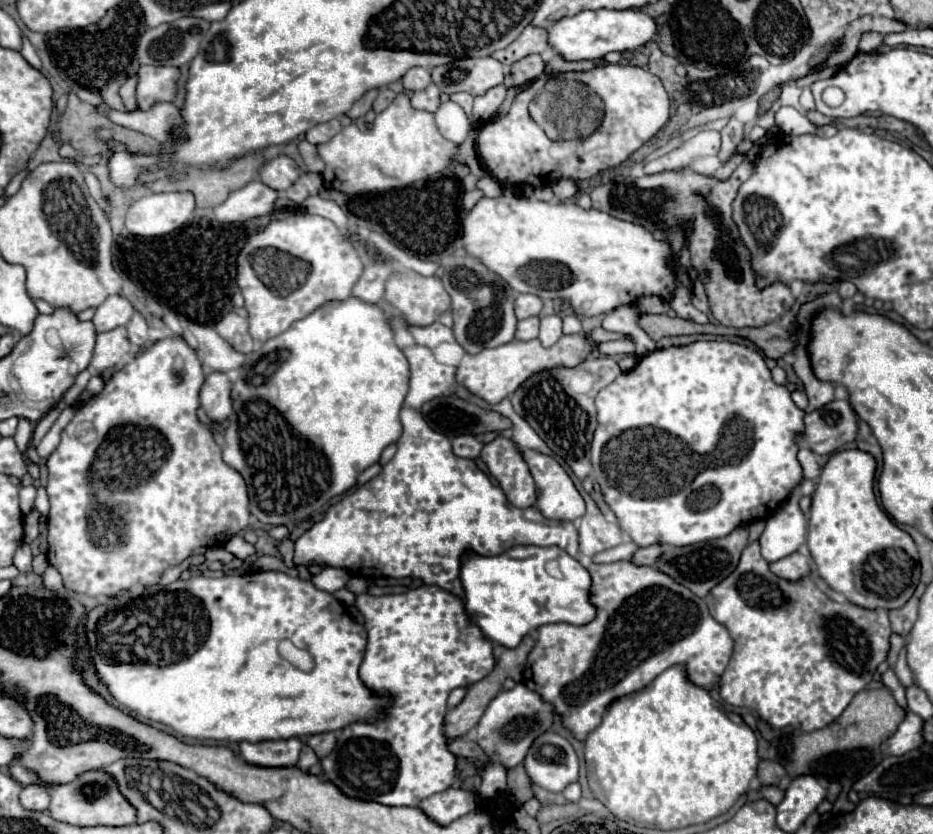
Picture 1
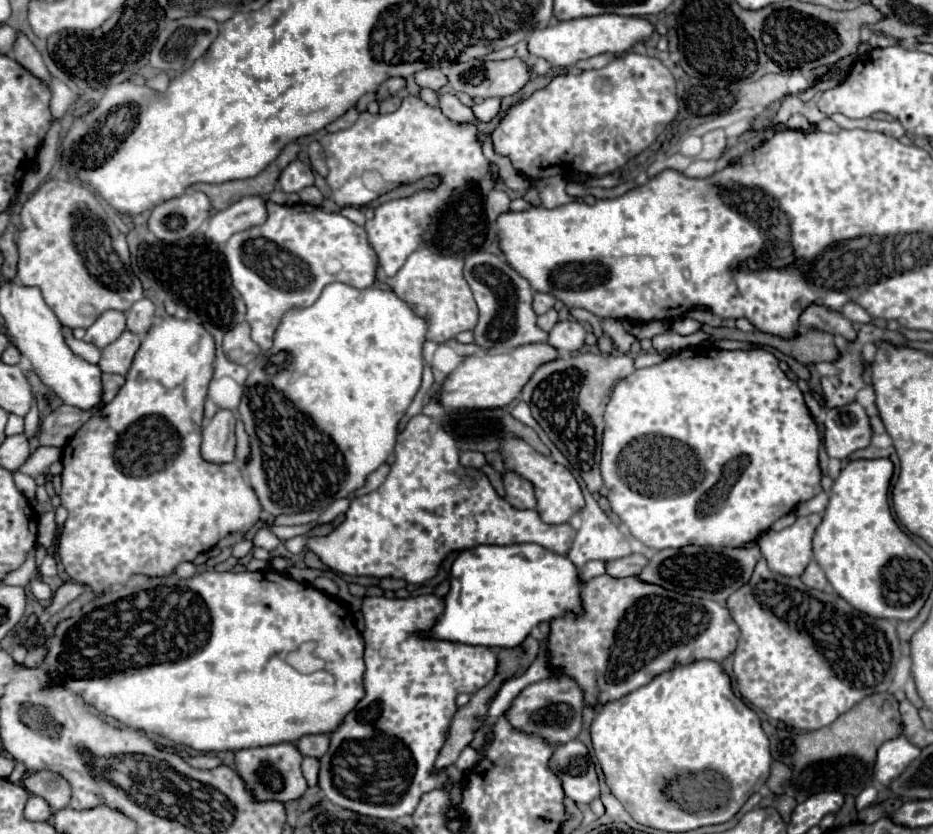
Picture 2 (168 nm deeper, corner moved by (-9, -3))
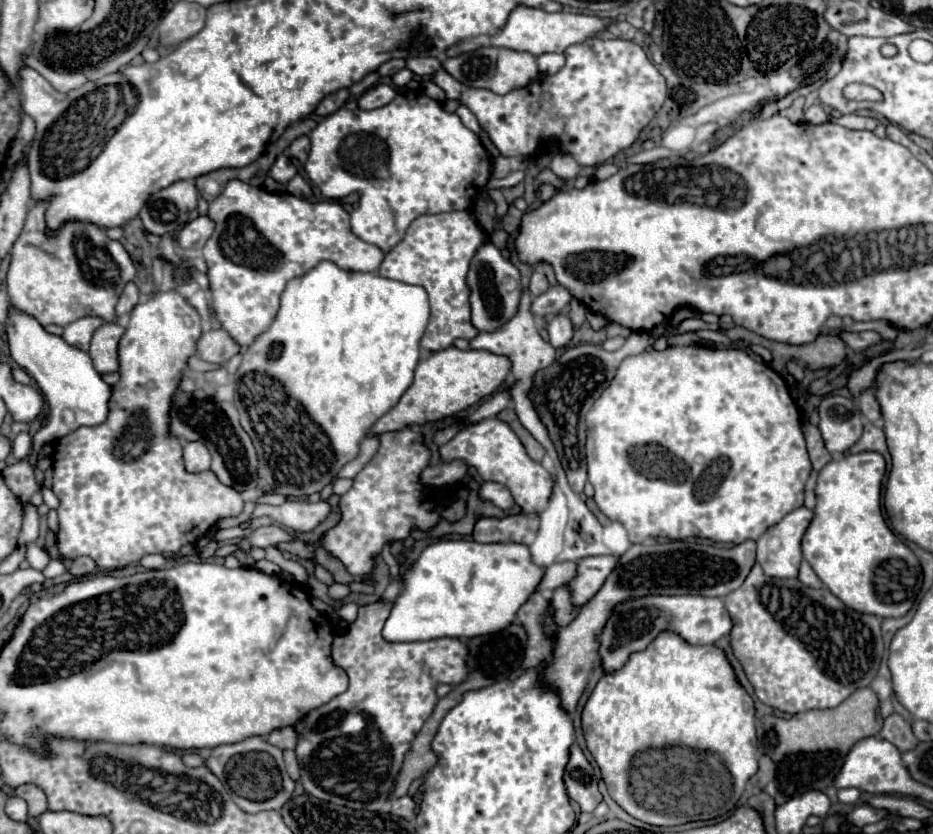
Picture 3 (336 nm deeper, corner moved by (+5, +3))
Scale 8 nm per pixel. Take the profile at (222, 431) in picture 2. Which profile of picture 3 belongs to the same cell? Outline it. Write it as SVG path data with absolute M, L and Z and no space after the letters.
M184 442L184 464L188 472L202 472L210 468L210 454L204 442Z

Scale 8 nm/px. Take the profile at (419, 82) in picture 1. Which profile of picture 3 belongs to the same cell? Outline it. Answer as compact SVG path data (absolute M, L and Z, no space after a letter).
M408 58L406 68L416 76L432 76L440 70L440 62L436 58Z

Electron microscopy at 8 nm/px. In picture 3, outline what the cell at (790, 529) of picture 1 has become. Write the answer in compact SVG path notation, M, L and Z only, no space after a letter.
M806 506L796 508L756 540L756 560L764 574L774 578L798 576L798 566L802 560L800 540L810 524L812 514L814 512Z

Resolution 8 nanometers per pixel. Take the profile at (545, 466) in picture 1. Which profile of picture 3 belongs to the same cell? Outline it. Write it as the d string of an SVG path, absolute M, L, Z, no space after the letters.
M486 418L470 428L460 430L450 442L440 446L442 460L464 460L468 466L474 466L484 480L506 484L514 496L514 502L526 514L540 514L546 510L548 500L552 496L552 476L542 468L540 462L534 462L518 436L510 430L510 426L498 418Z

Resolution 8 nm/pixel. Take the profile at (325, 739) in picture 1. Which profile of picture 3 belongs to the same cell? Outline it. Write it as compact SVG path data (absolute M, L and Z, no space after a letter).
M286 726L286 728L278 728L274 732L268 734L266 738L270 744L286 750L286 748L296 748L296 730L292 726Z

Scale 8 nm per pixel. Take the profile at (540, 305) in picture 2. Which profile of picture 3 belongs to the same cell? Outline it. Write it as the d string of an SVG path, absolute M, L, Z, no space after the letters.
M534 272L532 278L530 278L530 286L528 286L528 290L530 290L532 296L540 296L540 294L544 294L544 292L548 290L546 276L540 274L540 272Z

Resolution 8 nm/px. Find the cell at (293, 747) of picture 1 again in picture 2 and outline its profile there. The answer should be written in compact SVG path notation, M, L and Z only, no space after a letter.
M282 742L282 744L274 744L274 746L264 746L264 748L238 750L234 754L234 764L236 764L236 772L240 774L240 778L246 784L246 790L252 794L254 802L276 800L276 802L286 804L286 802L298 800L308 788L306 780L302 776L302 770L300 770L302 758L304 756L298 752L298 748L294 748L294 744Z

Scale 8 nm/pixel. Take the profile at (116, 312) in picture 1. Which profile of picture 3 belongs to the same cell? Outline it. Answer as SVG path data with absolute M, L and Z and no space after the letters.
M98 316L80 318L80 320L76 320L76 322L72 322L72 324L68 324L68 326L64 328L62 338L64 338L70 346L76 346L76 348L80 348L80 350L86 352L88 346L90 346L92 334L94 334L102 324L104 324L104 320L98 318Z

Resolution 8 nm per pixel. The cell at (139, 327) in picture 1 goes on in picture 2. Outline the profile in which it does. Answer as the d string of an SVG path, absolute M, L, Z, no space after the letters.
M148 298L134 302L132 310L126 314L126 322L130 332L144 336L146 328L150 328L150 324L154 322L154 304Z

